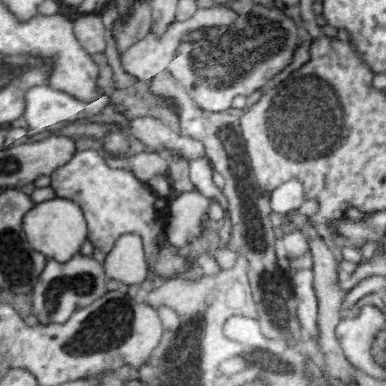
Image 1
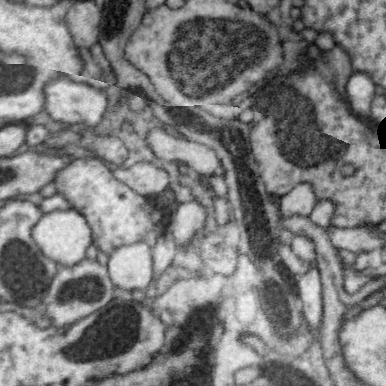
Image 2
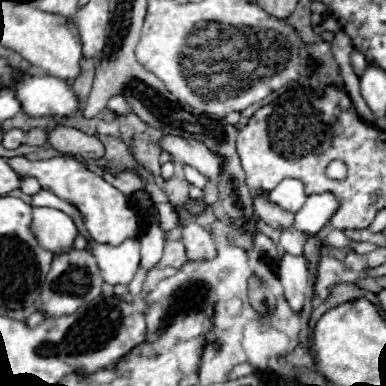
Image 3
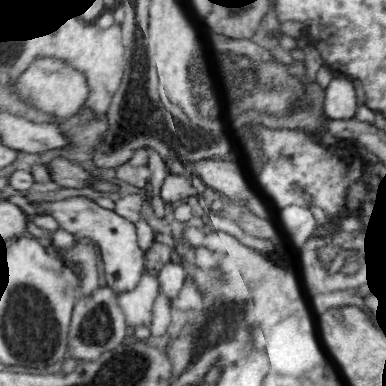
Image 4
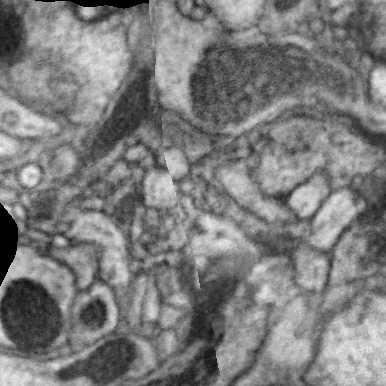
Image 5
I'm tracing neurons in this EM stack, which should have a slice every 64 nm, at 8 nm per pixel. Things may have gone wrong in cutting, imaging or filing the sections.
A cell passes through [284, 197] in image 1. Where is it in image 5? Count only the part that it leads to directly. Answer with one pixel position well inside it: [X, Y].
[304, 200]

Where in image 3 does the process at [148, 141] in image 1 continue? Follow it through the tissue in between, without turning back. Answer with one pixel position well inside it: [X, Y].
[186, 151]

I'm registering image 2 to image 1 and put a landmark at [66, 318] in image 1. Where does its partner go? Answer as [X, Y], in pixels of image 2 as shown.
[72, 327]

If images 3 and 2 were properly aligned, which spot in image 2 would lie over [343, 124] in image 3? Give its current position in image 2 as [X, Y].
[325, 121]

